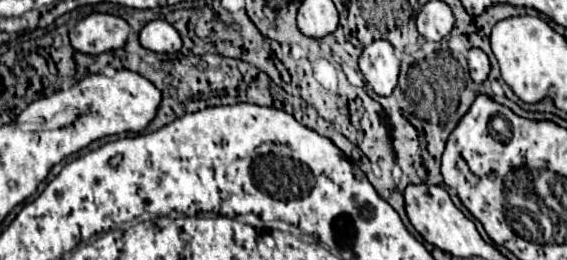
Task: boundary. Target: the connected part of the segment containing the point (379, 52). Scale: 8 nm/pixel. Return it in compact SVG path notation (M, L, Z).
M376 40L370 46L366 46L362 50L358 66L368 86L378 96L390 96L394 92L400 74L400 60L390 42Z

